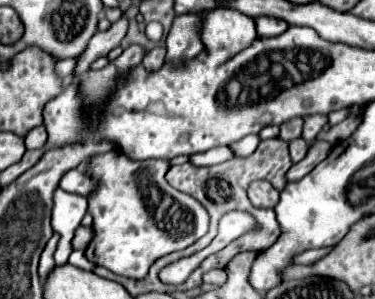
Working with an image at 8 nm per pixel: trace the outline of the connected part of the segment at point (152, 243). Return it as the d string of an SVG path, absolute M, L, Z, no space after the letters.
M112 150L86 158L80 168L96 180L96 188L88 196L88 212L94 216L94 240L86 248L86 258L92 264L140 280L148 276L148 268L160 256L182 250L208 232L204 206L166 182L168 160L130 162L124 154Z

